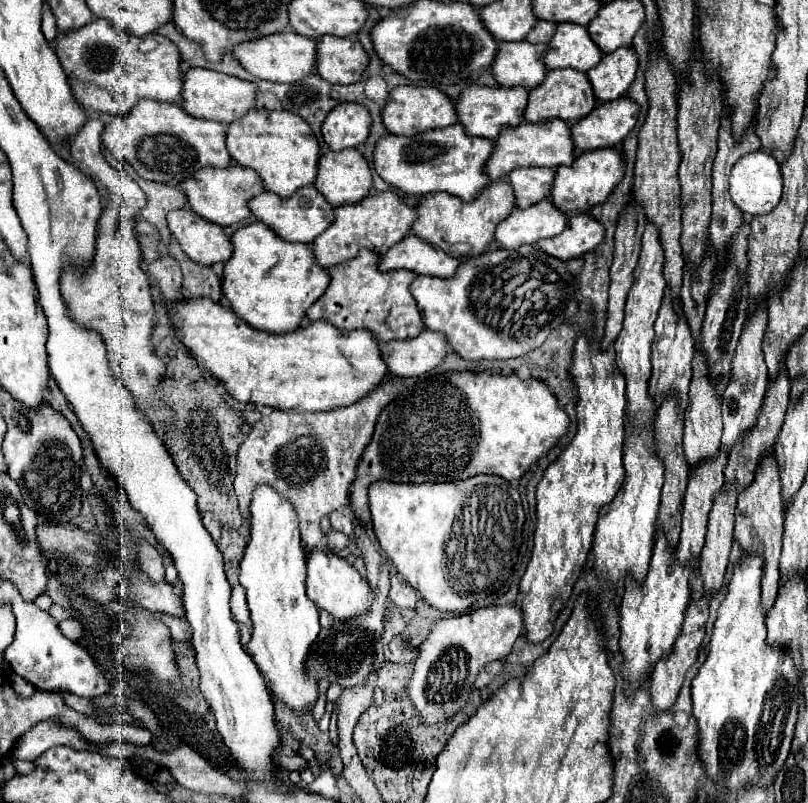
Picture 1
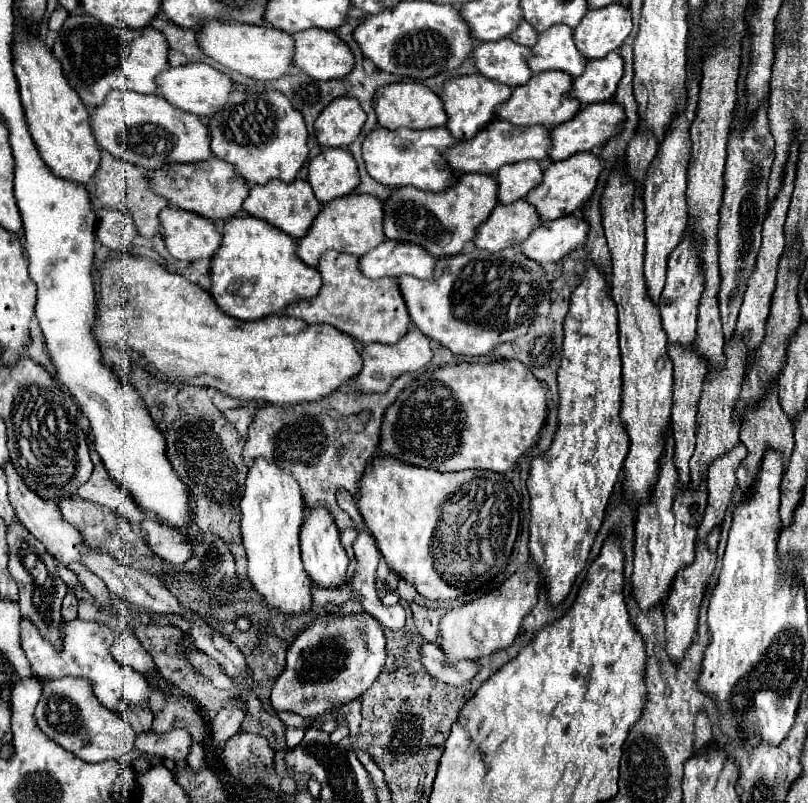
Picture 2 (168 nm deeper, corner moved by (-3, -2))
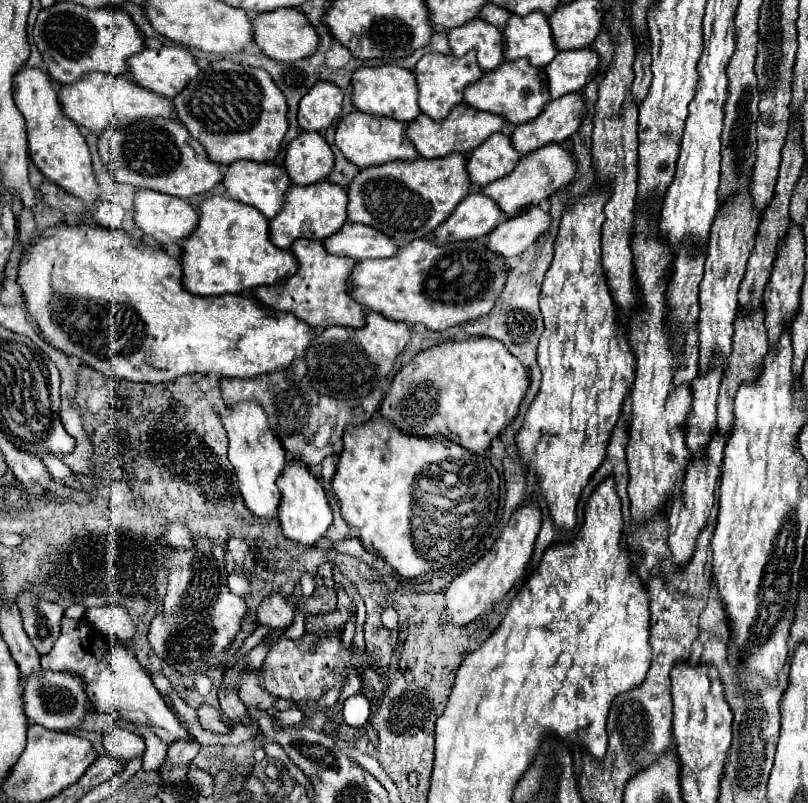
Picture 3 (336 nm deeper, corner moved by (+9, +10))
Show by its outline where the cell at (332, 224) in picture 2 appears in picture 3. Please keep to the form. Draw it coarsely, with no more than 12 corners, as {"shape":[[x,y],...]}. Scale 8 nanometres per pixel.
{"shape":[[328,180],[290,184],[270,220],[282,250],[326,240],[346,222],[346,190]]}

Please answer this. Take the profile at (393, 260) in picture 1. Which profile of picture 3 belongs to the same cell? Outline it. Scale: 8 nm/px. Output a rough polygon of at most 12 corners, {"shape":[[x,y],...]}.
{"shape":[[344,224],[322,242],[352,260],[394,256],[392,238],[366,224]]}

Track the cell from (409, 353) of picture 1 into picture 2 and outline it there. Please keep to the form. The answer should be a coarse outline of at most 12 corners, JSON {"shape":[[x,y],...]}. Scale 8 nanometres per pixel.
{"shape":[[428,336],[368,344],[356,376],[360,392],[386,392],[432,360]]}

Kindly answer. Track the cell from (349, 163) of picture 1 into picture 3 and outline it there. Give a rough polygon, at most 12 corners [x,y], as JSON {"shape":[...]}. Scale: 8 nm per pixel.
{"shape":[[318,132],[288,144],[284,168],[294,184],[332,172],[334,154]]}

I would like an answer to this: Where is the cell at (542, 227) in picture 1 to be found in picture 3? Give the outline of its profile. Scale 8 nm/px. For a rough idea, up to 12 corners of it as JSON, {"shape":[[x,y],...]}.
{"shape":[[476,192],[432,232],[434,244],[484,238],[506,218]]}

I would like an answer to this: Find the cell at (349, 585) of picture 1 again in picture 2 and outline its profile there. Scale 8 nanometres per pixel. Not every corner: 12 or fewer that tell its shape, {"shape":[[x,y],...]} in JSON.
{"shape":[[326,508],[304,514],[300,548],[310,580],[340,588],[348,556]]}

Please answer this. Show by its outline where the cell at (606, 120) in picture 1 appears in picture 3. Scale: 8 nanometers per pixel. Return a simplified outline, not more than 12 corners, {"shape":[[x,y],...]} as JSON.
{"shape":[[580,94],[550,100],[536,120],[514,128],[512,146],[528,154],[564,142],[586,106]]}

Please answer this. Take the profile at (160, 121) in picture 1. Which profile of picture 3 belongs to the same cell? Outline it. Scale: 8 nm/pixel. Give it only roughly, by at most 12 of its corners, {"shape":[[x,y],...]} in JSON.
{"shape":[[90,72],[60,86],[70,120],[102,134],[174,106],[128,76]]}

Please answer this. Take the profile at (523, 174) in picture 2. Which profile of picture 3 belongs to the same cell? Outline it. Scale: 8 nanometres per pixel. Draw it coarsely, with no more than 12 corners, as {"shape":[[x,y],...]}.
{"shape":[[492,134],[466,156],[478,188],[506,176],[520,154],[508,134]]}

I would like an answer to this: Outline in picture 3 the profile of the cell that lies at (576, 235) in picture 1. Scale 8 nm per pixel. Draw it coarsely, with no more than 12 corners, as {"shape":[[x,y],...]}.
{"shape":[[540,206],[498,224],[484,246],[518,256],[550,226]]}

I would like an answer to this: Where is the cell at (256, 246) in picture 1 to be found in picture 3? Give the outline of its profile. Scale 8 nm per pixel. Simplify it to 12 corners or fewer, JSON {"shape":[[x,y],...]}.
{"shape":[[230,196],[200,202],[180,244],[184,288],[242,294],[298,270],[268,220]]}

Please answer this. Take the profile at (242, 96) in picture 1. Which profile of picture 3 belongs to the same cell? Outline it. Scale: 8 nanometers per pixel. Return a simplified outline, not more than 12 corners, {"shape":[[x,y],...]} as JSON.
{"shape":[[182,46],[144,48],[128,58],[132,80],[174,98],[194,76]]}

